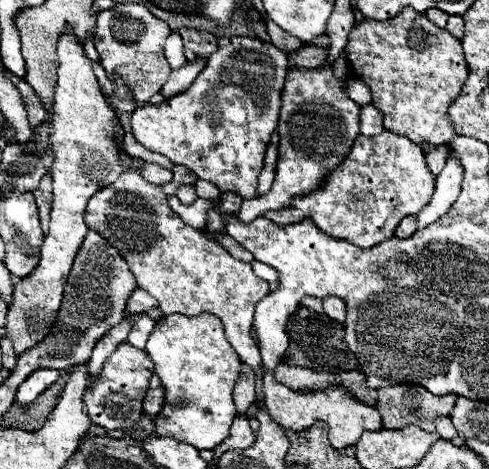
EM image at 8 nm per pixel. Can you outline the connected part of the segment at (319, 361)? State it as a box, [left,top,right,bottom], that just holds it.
[283,307,357,371]

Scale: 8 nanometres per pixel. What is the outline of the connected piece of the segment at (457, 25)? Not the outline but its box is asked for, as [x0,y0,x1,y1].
[445,15,463,39]

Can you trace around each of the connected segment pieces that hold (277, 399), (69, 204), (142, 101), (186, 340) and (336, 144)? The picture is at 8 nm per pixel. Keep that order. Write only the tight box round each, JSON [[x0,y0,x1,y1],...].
[[263,371,381,449],[5,31,131,355],[95,3,171,105],[145,313,241,451],[239,63,359,223]]

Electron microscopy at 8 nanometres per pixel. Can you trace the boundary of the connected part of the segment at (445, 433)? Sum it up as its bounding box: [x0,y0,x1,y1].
[435,417,457,439]

